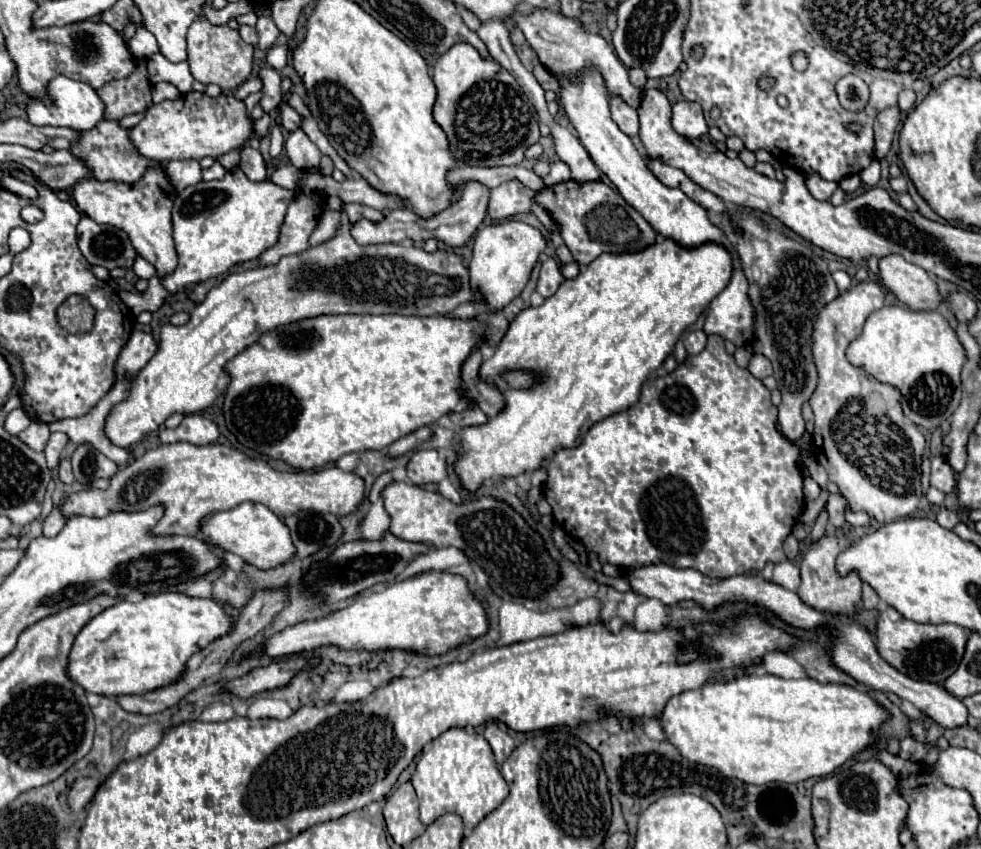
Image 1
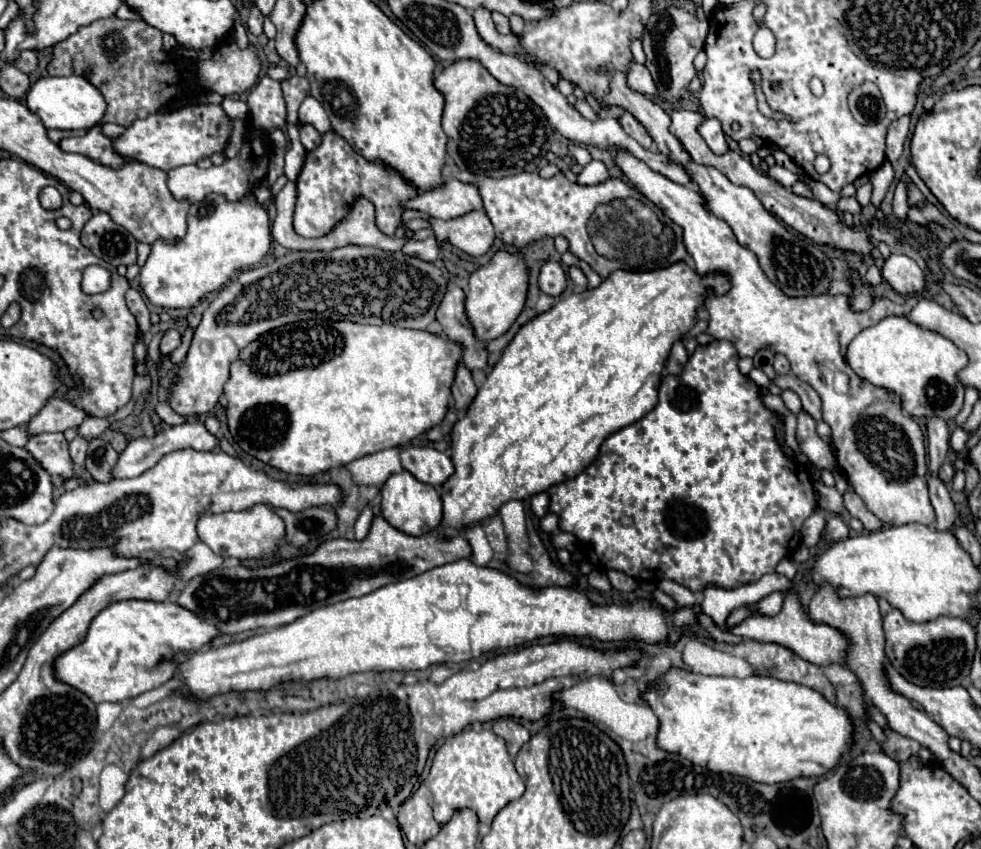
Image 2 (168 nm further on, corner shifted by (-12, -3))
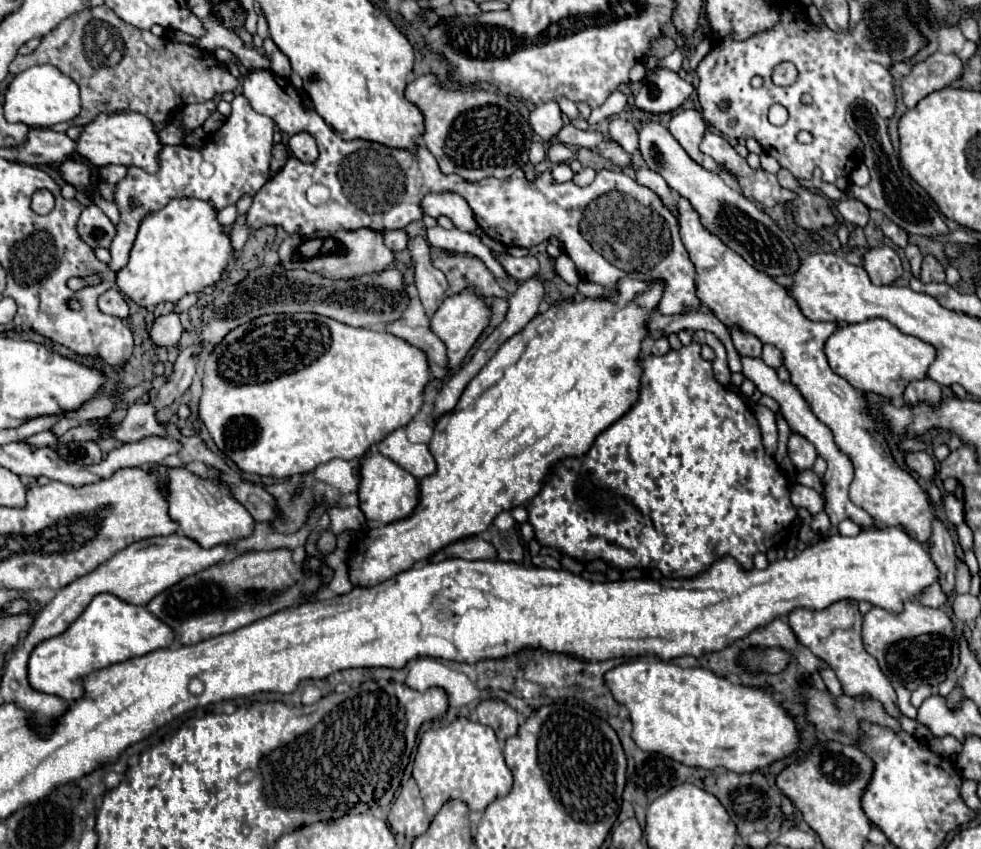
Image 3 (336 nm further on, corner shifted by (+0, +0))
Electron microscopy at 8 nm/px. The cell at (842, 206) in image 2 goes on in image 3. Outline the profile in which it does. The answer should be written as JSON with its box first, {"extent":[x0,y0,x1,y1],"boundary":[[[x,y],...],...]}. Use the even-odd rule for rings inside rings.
{"extent":[838,198,870,228],"boundary":[[[842,198],[838,202],[838,212],[852,226],[864,228],[868,224],[868,220],[870,220],[868,218],[868,208],[860,200],[856,200],[856,198]]]}

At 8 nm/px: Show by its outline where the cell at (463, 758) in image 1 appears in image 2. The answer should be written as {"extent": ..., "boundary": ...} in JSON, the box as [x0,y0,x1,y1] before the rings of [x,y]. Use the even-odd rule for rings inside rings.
{"extent":[424,729,524,825],"boundary":[[[464,729],[462,733],[448,737],[436,751],[424,785],[434,795],[434,819],[440,825],[448,823],[452,813],[464,807],[476,811],[480,823],[490,825],[502,807],[524,793],[524,781],[514,769],[514,761],[506,751],[504,739],[486,729]]]}

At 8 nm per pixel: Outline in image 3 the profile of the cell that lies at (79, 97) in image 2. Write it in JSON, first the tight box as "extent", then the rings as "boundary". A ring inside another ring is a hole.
{"extent":[4,64,80,126],"boundary":[[[50,64],[32,66],[12,78],[4,94],[4,114],[8,122],[22,122],[26,126],[54,126],[76,118],[80,112],[78,88],[68,76]]]}

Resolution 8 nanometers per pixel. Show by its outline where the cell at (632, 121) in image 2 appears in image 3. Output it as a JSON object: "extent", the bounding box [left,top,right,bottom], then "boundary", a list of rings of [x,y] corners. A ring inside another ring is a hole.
{"extent":[610,118,638,154],"boundary":[[[614,118],[610,122],[610,140],[614,140],[616,144],[620,144],[628,154],[632,154],[634,150],[638,150],[638,130],[628,120]]]}

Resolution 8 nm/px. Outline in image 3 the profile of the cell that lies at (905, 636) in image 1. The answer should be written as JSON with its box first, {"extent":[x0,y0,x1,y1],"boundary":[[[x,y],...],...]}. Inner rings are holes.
{"extent":[862,602,958,692],"boundary":[[[904,602],[904,610],[900,614],[872,608],[864,616],[862,638],[864,648],[878,660],[886,678],[894,686],[900,684],[908,690],[916,690],[918,686],[928,684],[936,692],[938,684],[952,676],[958,664],[958,638],[950,618],[942,610],[928,608],[918,602]]]}

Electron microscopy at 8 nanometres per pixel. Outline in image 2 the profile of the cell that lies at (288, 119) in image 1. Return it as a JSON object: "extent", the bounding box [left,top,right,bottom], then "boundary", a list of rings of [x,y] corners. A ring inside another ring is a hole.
{"extent":[300,123,322,151],"boundary":[[[304,123],[304,125],[300,127],[300,141],[302,141],[302,145],[306,147],[306,151],[312,151],[316,145],[320,145],[322,135],[320,135],[310,123]]]}

